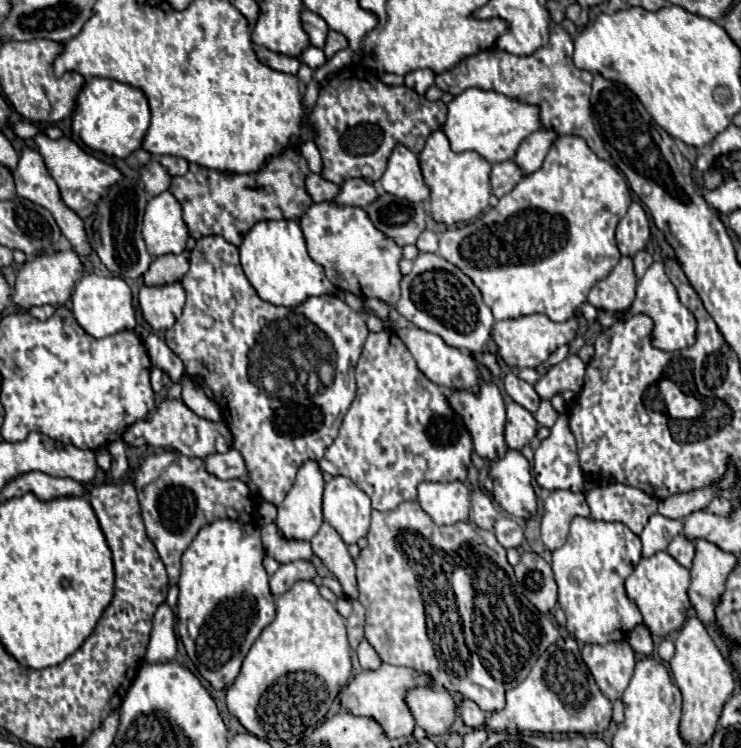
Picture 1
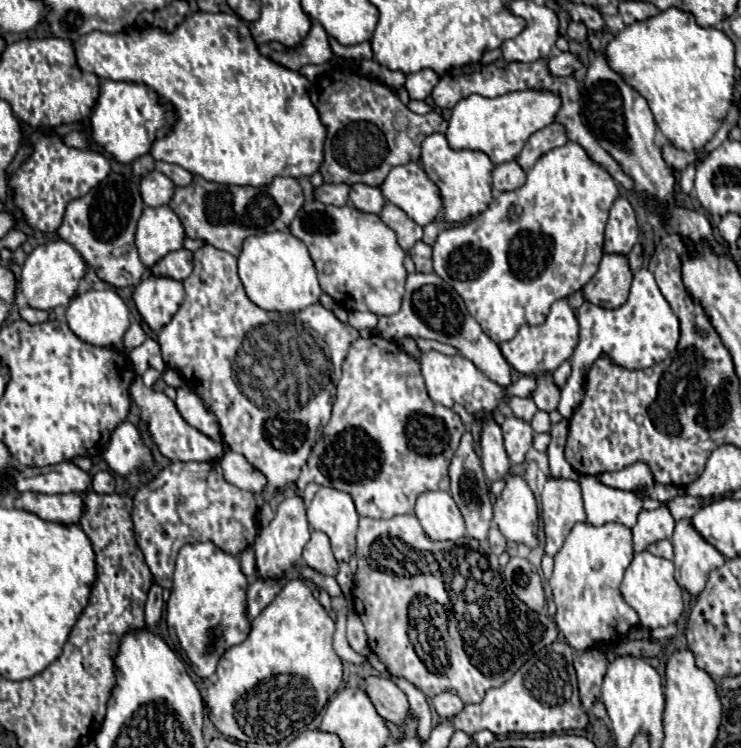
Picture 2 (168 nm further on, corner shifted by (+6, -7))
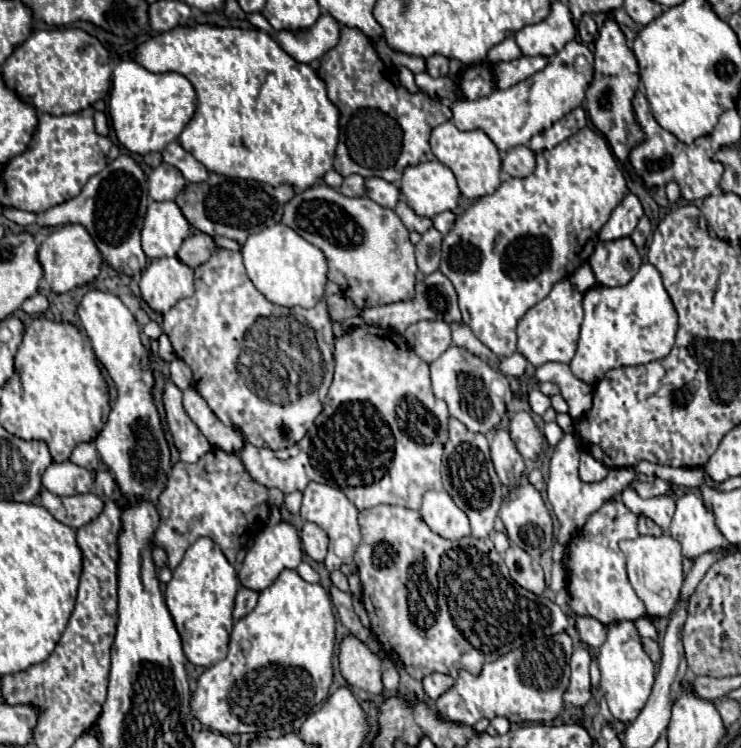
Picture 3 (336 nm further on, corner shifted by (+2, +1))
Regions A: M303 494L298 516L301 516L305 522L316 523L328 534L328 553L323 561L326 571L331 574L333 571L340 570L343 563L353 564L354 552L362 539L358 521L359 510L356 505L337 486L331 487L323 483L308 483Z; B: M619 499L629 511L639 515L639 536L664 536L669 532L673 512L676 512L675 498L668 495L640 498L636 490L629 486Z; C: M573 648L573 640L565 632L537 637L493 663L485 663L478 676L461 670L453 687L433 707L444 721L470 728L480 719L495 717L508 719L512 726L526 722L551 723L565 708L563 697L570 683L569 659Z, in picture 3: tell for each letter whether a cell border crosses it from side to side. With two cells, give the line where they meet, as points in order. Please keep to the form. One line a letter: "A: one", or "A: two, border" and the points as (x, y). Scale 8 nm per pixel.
A: one
B: two, border (639, 516), (650, 518), (665, 532)
C: one

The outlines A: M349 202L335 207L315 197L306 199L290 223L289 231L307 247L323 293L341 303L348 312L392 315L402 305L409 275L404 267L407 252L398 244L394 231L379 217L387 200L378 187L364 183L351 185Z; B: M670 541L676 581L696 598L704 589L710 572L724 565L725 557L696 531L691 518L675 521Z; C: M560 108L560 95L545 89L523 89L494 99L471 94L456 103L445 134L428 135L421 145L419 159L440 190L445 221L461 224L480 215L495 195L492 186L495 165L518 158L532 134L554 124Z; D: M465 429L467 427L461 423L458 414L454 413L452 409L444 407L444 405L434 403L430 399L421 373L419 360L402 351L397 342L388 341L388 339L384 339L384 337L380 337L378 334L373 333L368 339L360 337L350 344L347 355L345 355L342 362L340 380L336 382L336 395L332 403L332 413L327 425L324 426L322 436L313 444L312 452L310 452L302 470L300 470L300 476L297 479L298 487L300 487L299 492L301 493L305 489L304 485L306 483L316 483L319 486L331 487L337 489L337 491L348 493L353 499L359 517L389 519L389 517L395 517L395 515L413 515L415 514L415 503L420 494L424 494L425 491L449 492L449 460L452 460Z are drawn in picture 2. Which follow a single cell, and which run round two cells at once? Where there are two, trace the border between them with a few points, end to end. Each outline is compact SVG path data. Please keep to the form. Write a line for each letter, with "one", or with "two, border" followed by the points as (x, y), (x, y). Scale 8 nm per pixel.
A: two, border (350, 203), (365, 212), (372, 212), (378, 215)
B: one
C: two, border (445, 133), (445, 138), (451, 148), (481, 150), (495, 164)
D: one

